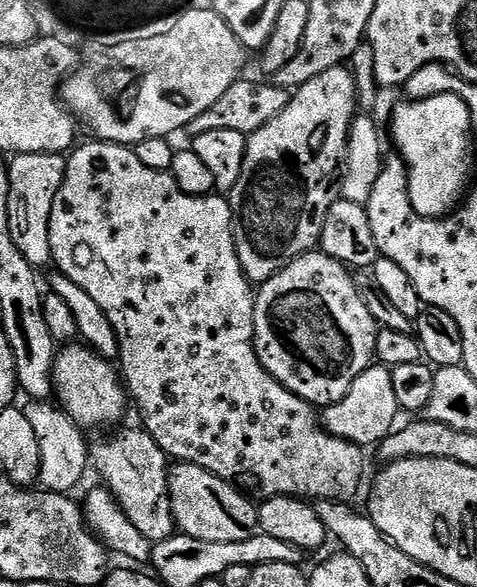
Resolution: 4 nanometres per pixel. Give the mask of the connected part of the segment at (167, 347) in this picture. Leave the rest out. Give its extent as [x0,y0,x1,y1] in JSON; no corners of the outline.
[50,142,364,501]

